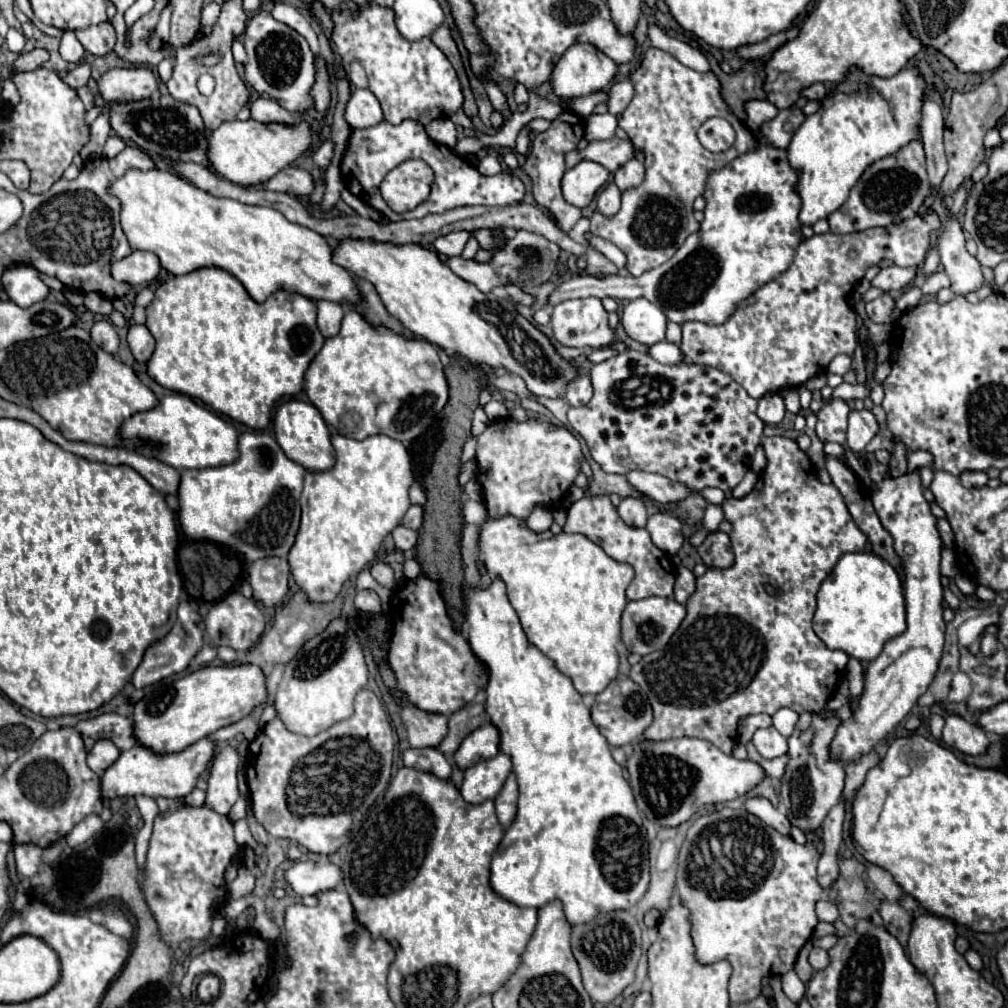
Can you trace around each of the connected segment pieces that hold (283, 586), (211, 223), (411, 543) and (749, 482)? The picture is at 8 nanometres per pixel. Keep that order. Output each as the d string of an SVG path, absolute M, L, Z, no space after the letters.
M264 557L248 567L248 581L254 591L254 599L266 607L278 605L288 593L290 567L284 557Z
M128 169L108 187L108 193L118 197L122 205L120 225L130 241L130 247L156 253L162 269L172 275L186 275L200 267L220 267L232 273L246 287L254 301L264 301L278 289L298 291L312 301L328 299L342 305L346 301L356 303L360 297L352 275L340 265L332 263L332 247L326 243L326 239L312 229L286 221L286 217L282 217L282 213L278 213L276 209L244 205L228 197L214 197L212 193L202 193L202 189L186 181L186 177L160 169Z
M398 525L394 531L392 531L392 537L394 537L394 543L398 549L402 551L410 551L416 547L416 541L418 541L418 533L414 529L408 529L404 525Z
M748 471L746 473L746 477L736 485L736 489L732 491L734 493L734 497L744 497L754 485L756 485L756 481L758 481L758 475L754 473L754 471Z

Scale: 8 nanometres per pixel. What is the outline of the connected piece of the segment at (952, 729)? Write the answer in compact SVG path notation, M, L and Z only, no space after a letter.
M962 715L946 717L942 741L966 755L980 755L988 747L984 731L978 729L978 725L974 725L972 719L964 719Z

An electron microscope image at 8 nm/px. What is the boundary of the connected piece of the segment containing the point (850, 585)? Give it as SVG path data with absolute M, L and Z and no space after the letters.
M844 553L832 573L824 579L820 591L818 591L818 607L814 613L814 631L816 635L830 647L830 649L842 649L850 657L856 657L860 661L872 661L882 653L882 647L888 639L900 635L906 629L904 619L904 589L900 583L900 577L896 569L880 559L874 553Z

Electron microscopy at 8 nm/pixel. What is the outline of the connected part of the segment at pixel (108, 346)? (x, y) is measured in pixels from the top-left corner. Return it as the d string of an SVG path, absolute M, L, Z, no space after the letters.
M108 319L96 321L96 323L92 325L92 329L90 329L90 335L92 335L94 343L96 343L98 347L106 349L108 353L116 353L116 351L118 351L120 339L118 339L118 333L116 333L114 325L112 325Z

